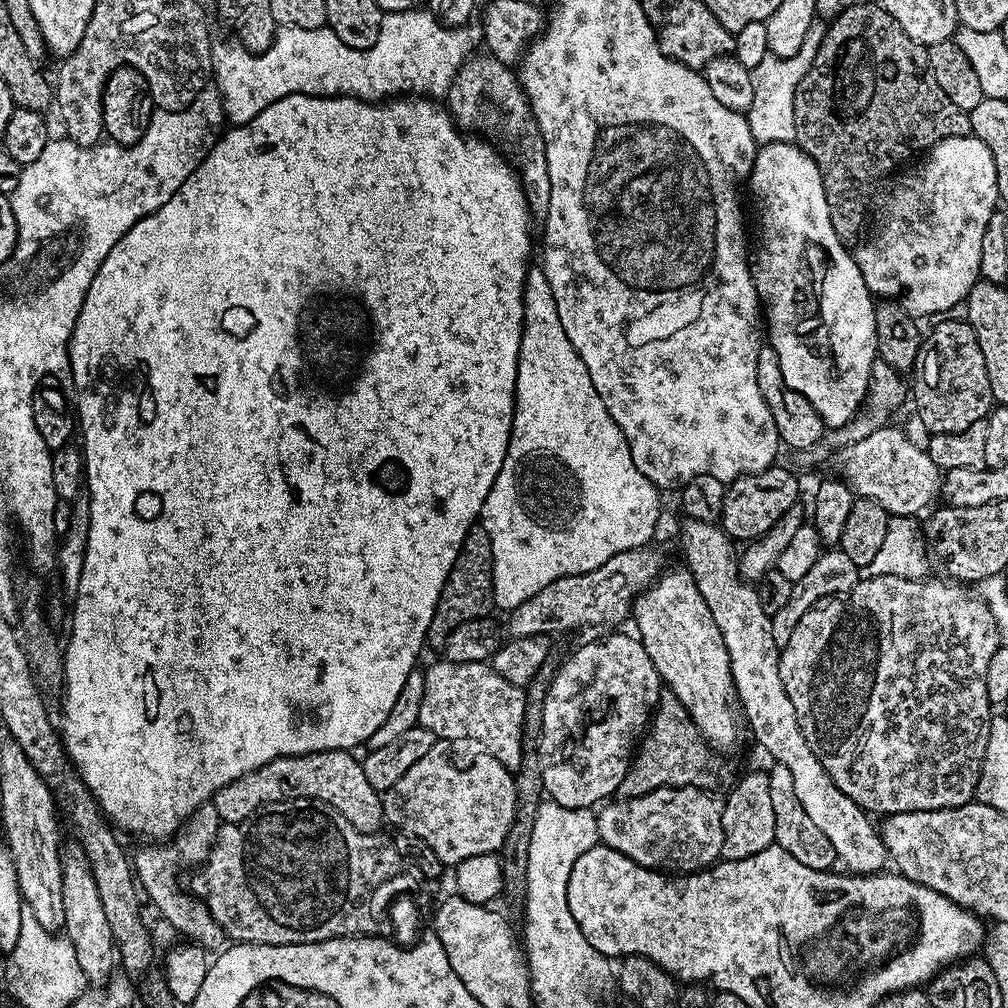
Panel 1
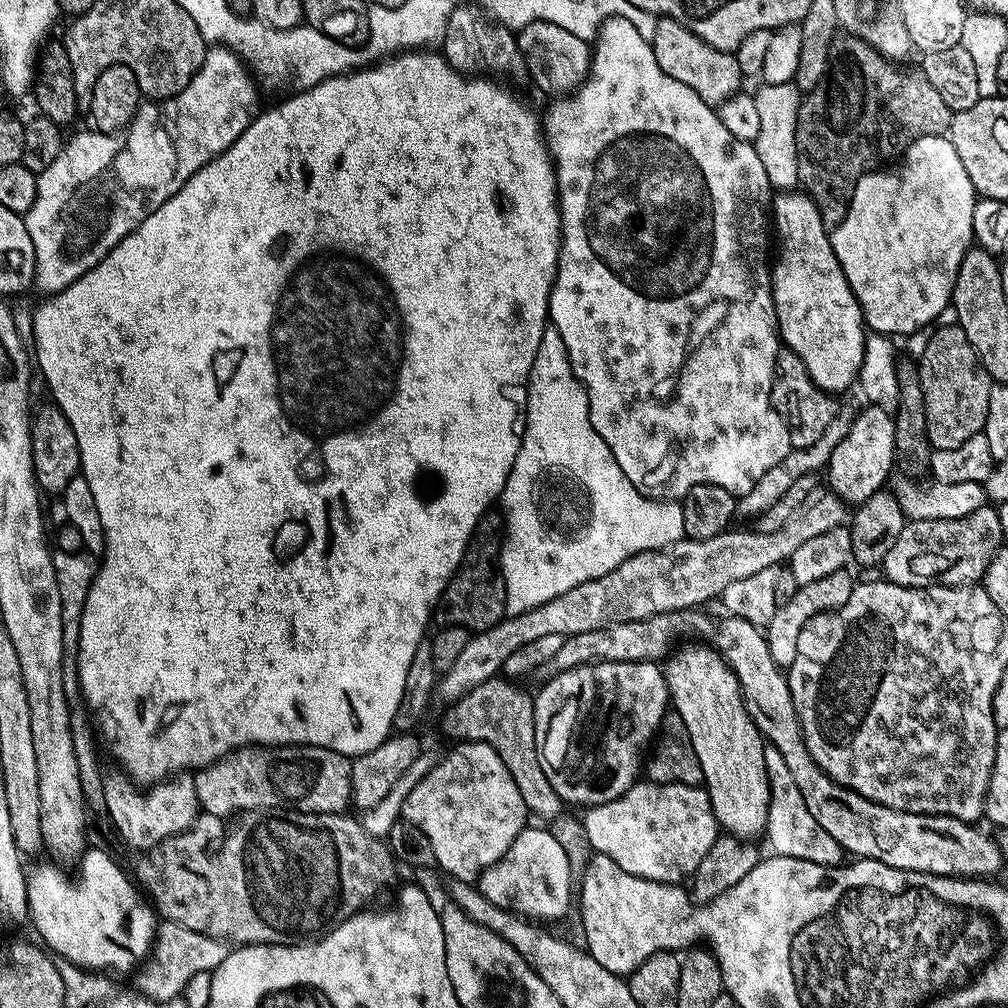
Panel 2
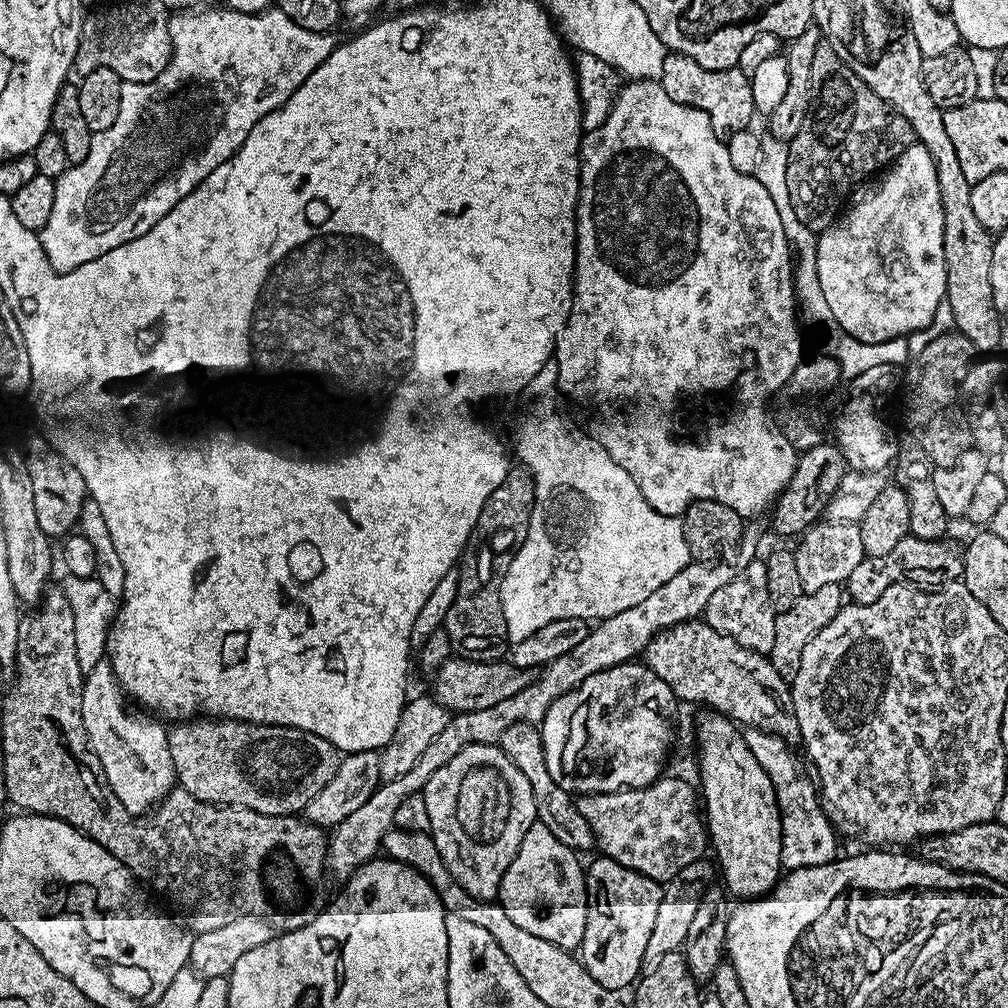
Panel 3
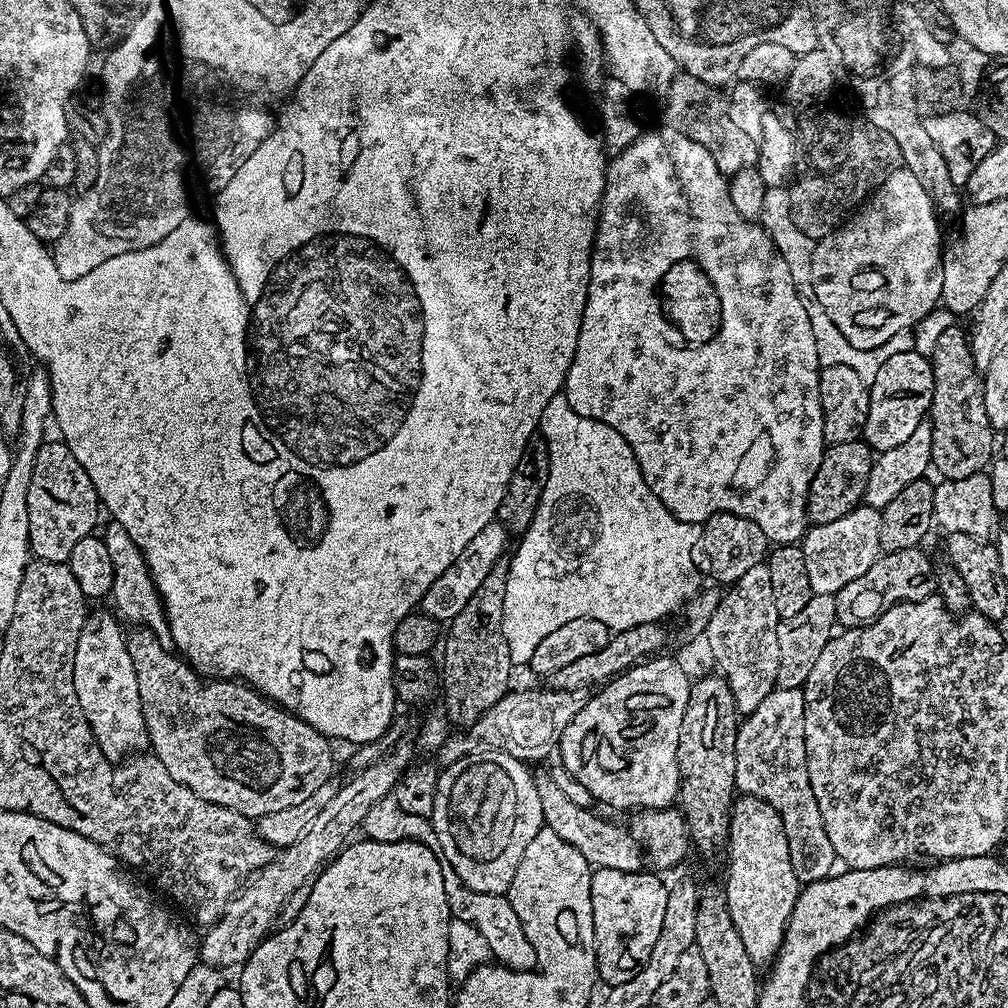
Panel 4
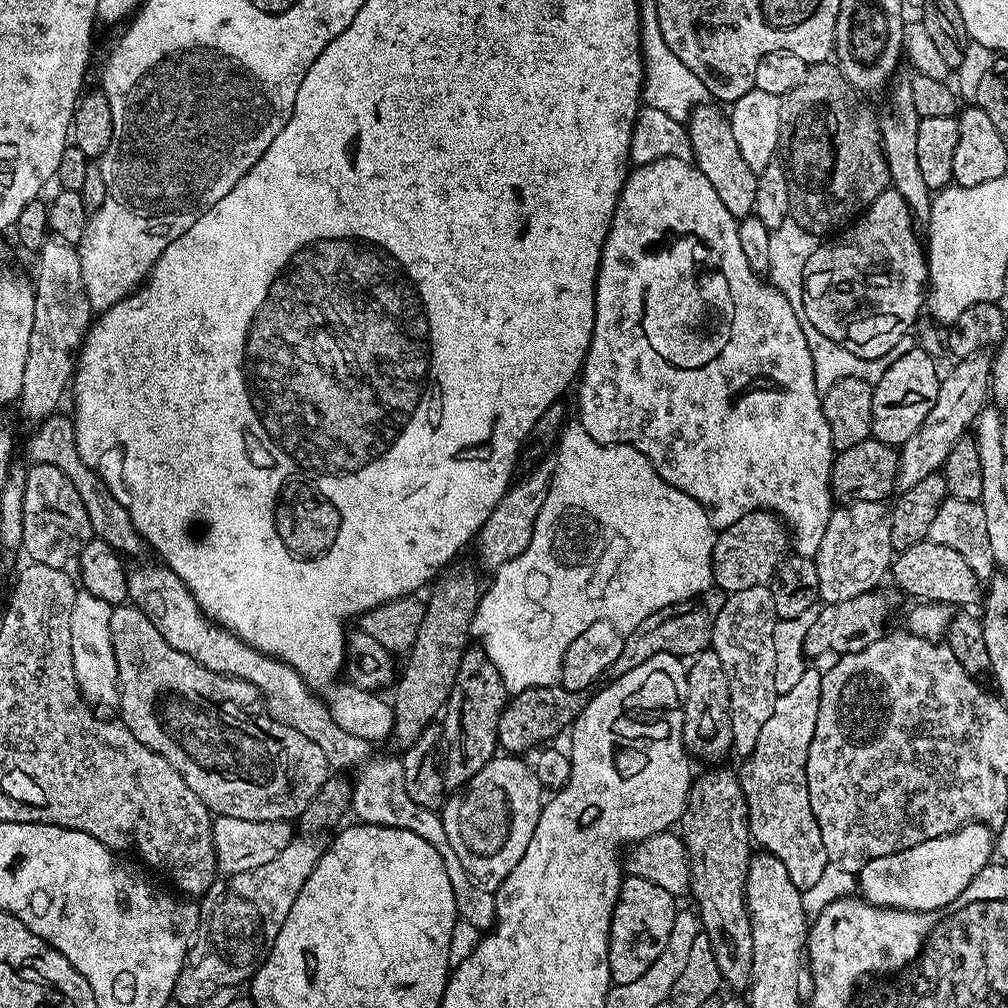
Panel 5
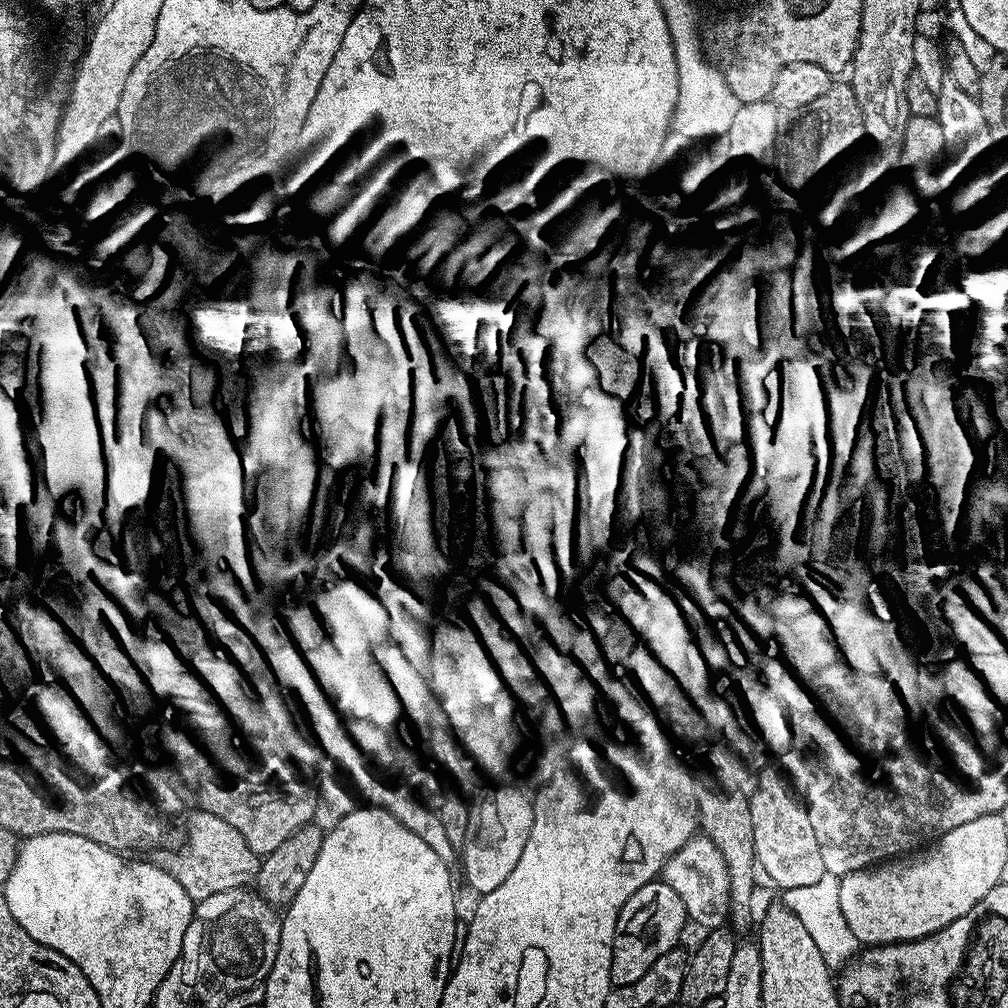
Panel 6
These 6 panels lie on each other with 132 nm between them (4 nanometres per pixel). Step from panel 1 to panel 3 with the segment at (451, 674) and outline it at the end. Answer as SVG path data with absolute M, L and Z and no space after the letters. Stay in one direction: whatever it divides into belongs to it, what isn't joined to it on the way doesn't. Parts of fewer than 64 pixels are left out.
M535 723L514 724L501 735L498 747L507 754L510 762L514 762L514 766L518 766L518 770L522 770L522 774L526 774L526 782L530 782L530 790L534 794L539 827L550 830L550 834L554 834L554 838L567 848L573 850L592 848L594 844L592 830L578 812L573 793L559 788L554 778L550 778L550 770L546 770L546 754L539 727Z

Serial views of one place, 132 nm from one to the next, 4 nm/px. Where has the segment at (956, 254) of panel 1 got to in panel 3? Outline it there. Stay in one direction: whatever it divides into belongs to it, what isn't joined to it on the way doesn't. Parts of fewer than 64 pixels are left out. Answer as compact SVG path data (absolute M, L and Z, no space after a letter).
M912 142L891 161L890 167L892 169L877 182L876 188L872 182L860 185L859 195L864 195L860 204L849 205L841 211L835 225L819 233L817 242L821 286L829 302L830 314L838 327L862 343L882 343L907 337L908 332L922 331L935 318L948 295L944 265L944 199L940 193L936 160L926 146Z

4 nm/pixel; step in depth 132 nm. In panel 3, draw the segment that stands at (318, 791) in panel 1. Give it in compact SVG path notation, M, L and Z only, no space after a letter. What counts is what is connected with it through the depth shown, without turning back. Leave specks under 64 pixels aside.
M196 718L191 722L176 722L167 729L170 758L174 758L174 770L179 787L208 804L249 808L267 816L300 814L308 803L334 778L342 759L340 749L318 734L303 732L297 728L283 728L277 724L250 724L238 720Z

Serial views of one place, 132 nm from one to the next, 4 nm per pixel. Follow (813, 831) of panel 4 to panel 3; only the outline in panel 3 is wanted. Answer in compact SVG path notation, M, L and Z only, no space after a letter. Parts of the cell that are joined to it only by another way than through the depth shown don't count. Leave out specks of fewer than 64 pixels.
M750 728L744 732L746 746L762 762L762 770L770 778L776 795L776 805L780 811L782 822L782 858L781 865L785 869L797 868L822 868L837 859L836 832L824 813L825 805L818 795L817 787L808 782L800 773L796 760L792 757L793 749L782 738L778 738L772 732L763 732L757 728Z

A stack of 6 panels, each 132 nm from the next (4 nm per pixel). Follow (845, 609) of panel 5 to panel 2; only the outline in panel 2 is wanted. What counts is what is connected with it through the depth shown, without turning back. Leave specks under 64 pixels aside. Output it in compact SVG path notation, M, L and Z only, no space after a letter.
M992 506L974 510L974 514L966 514L964 518L908 520L902 534L898 534L898 542L890 546L890 554L886 554L882 571L892 584L907 588L959 588L961 584L975 585L983 581L984 572L1004 543L1003 522L999 520L997 509Z

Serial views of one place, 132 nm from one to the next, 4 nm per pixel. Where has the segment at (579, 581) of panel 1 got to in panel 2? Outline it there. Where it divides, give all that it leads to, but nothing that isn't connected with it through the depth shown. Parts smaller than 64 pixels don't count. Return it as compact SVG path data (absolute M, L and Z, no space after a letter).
M818 486L814 490L810 490L810 494L803 500L802 506L798 506L798 510L794 510L794 514L790 514L786 526L773 530L770 534L762 534L755 530L749 530L749 532L725 530L714 538L705 540L685 538L676 544L671 544L667 550L634 554L630 558L626 558L626 562L622 562L622 566L610 570L610 574L606 574L602 578L582 582L582 586L574 586L574 590L566 590L566 594L562 594L534 610L523 612L517 616L508 616L486 630L469 635L466 646L462 646L462 654L458 654L458 658L454 661L454 666L450 666L450 670L446 670L439 677L435 695L439 699L441 696L442 699L448 700L444 702L460 700L467 692L474 690L474 686L499 677L504 667L504 660L510 658L510 654L514 654L514 650L519 650L522 646L526 646L526 642L535 642L537 638L542 638L546 634L562 634L567 638L574 634L586 634L586 630L602 630L606 626L618 626L618 622L634 622L642 618L650 618L654 614L704 606L707 600L715 601L721 596L726 590L726 586L739 582L742 578L750 578L753 574L758 574L758 570L766 570L766 566L783 565L785 562L791 561L794 550L798 550L798 546L804 545L809 538L815 538L817 534L826 534L826 530L841 527L849 519L849 516L849 505L845 504L842 498L838 498L838 494L834 494L832 488Z

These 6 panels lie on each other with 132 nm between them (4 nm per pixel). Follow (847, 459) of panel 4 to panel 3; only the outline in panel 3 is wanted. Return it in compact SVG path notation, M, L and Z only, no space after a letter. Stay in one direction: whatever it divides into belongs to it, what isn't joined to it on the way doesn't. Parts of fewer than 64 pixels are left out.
M813 443L805 452L803 449L799 453L796 473L790 478L790 482L780 492L776 503L770 509L771 531L773 528L780 536L799 538L823 517L830 498L834 498L834 490L838 490L845 472L849 471L839 443L828 443Z

